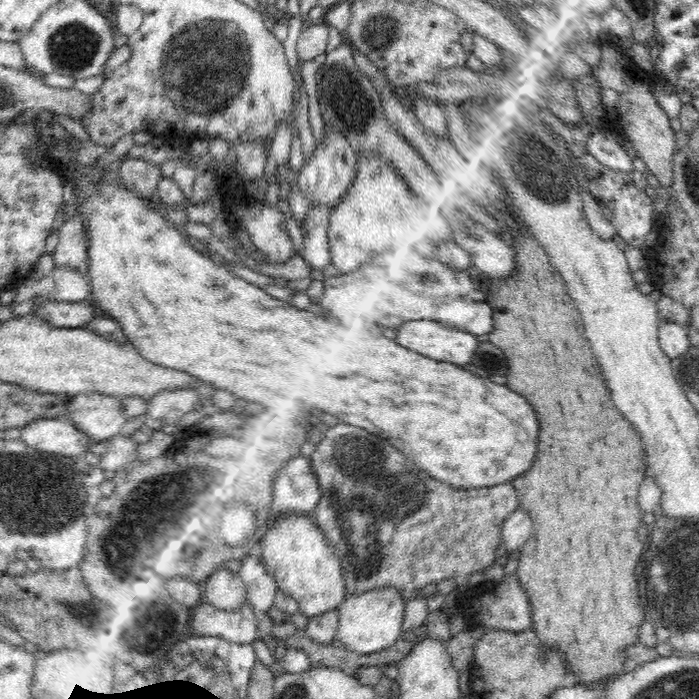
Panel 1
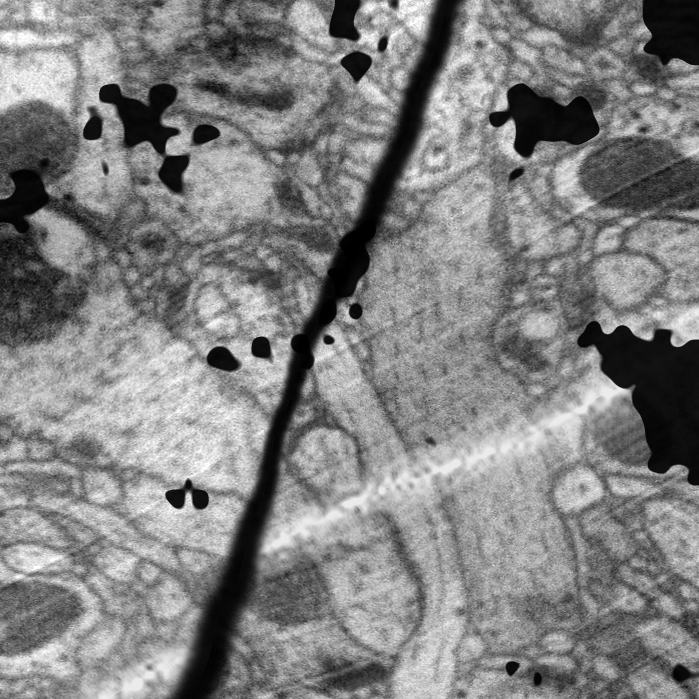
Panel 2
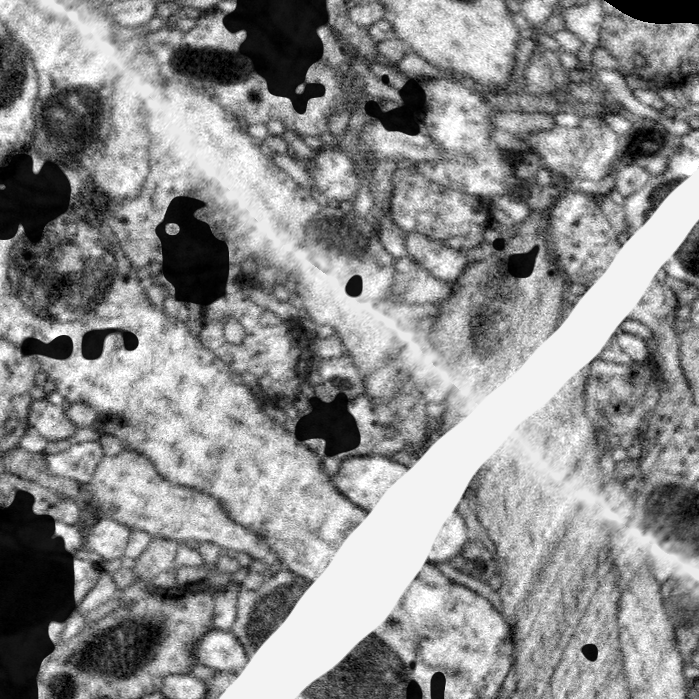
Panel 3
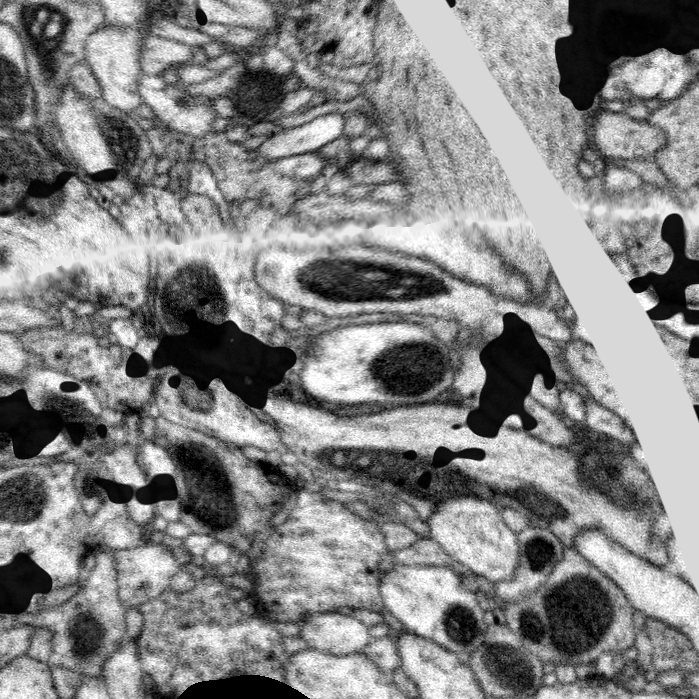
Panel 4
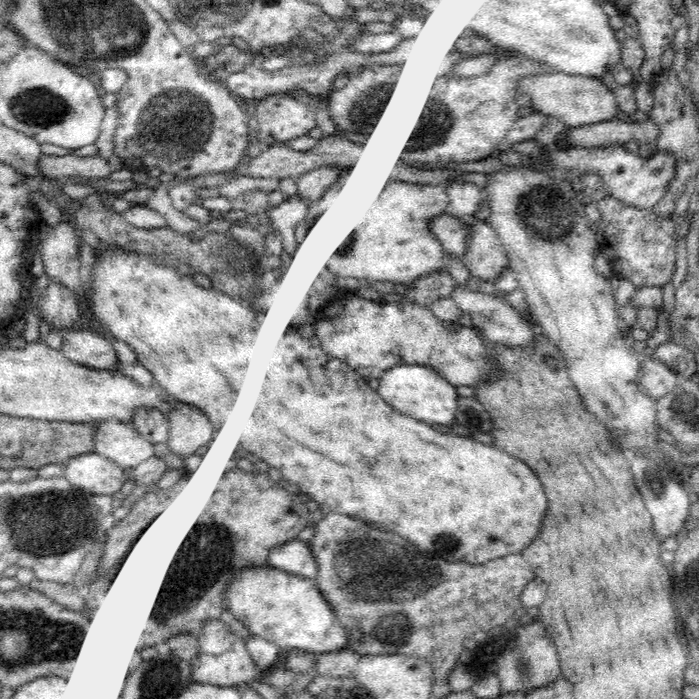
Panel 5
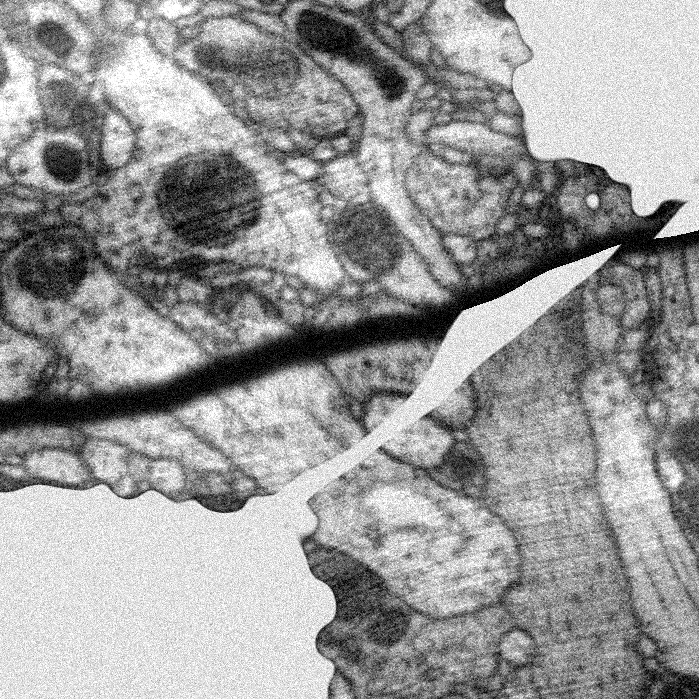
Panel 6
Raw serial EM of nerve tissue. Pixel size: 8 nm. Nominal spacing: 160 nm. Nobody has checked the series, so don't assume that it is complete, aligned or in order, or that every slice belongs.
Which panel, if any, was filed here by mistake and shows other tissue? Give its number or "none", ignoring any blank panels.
none

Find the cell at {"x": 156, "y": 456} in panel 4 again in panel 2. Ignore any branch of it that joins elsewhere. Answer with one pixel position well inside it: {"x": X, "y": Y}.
{"x": 117, "y": 564}

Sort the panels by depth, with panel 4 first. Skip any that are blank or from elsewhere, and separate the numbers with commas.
4, 2, 3, 6, 1, 5

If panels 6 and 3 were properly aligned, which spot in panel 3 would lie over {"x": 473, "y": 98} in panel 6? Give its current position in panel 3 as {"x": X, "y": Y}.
{"x": 453, "y": 107}

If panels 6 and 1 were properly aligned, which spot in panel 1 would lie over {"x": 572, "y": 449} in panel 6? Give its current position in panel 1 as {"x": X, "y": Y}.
{"x": 572, "y": 341}

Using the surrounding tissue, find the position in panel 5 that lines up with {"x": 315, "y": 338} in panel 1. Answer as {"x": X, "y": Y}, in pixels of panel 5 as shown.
{"x": 304, "y": 372}

